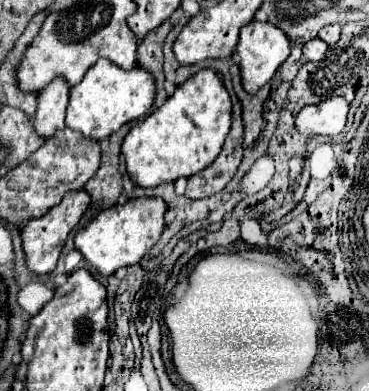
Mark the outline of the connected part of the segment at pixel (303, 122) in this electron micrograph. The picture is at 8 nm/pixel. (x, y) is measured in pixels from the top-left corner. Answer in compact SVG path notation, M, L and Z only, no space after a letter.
M326 99L318 105L304 107L296 117L296 129L306 135L336 137L346 125L346 99Z

